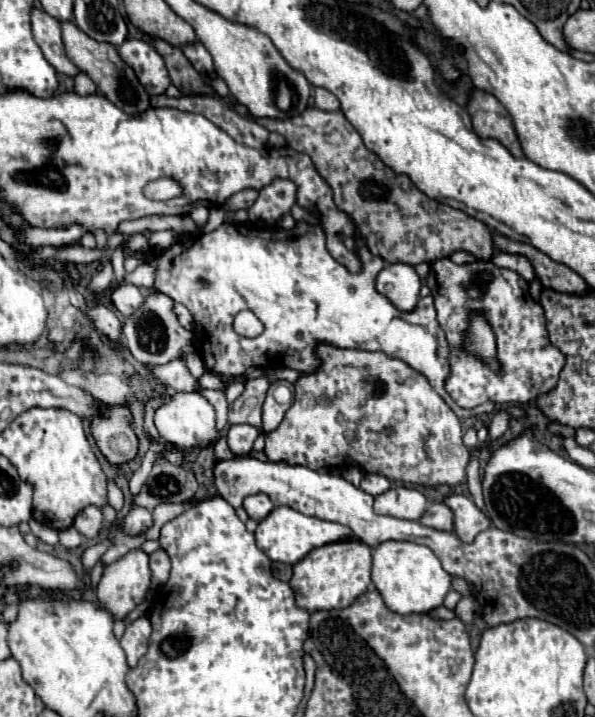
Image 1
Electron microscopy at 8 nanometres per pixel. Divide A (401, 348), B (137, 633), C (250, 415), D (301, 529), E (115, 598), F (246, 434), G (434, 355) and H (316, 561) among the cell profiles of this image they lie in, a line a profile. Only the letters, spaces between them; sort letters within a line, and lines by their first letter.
A G
B
C
D
E
F
H

